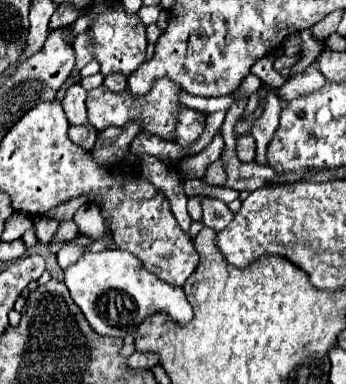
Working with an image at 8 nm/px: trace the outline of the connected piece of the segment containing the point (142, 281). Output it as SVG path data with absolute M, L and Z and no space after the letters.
M117 247L99 253L85 251L77 263L65 269L65 285L89 325L99 335L125 337L127 333L137 331L137 325L157 311L171 315L181 325L189 323L193 317L193 309L181 287L161 281L157 275L149 273L133 253Z

